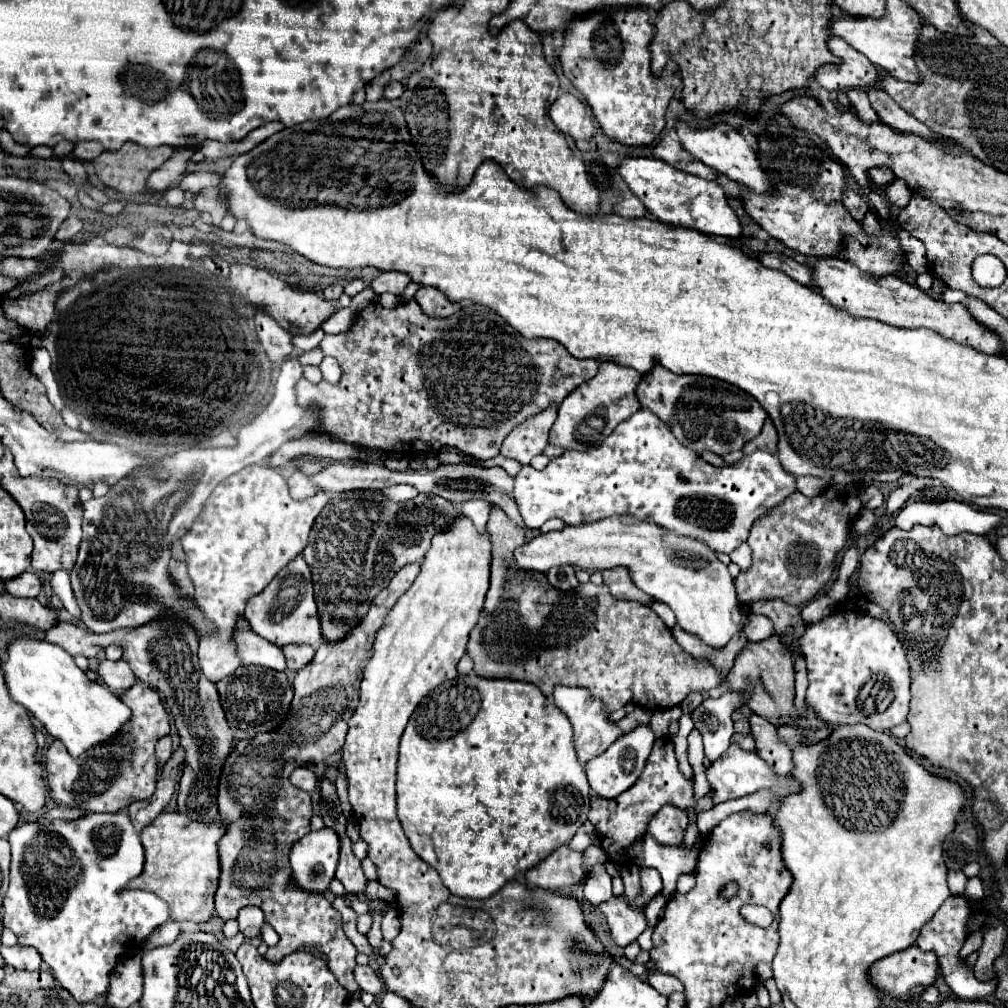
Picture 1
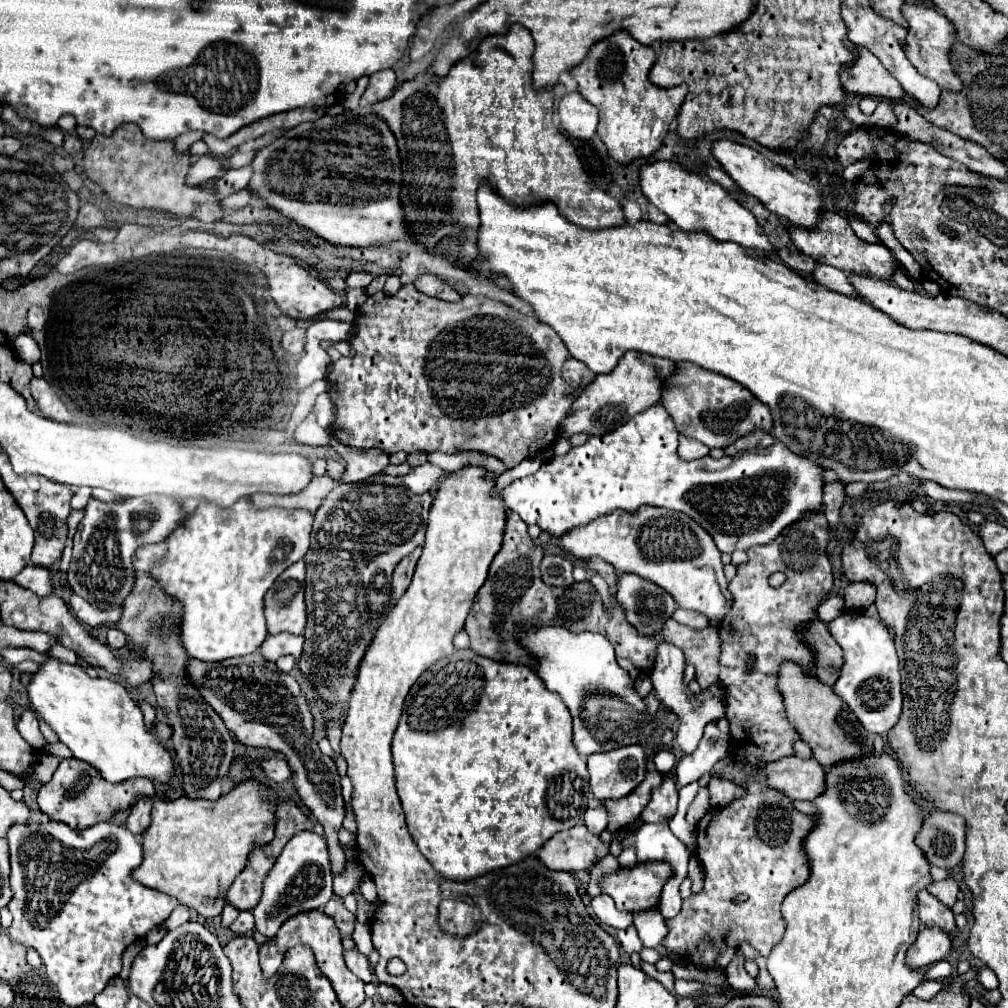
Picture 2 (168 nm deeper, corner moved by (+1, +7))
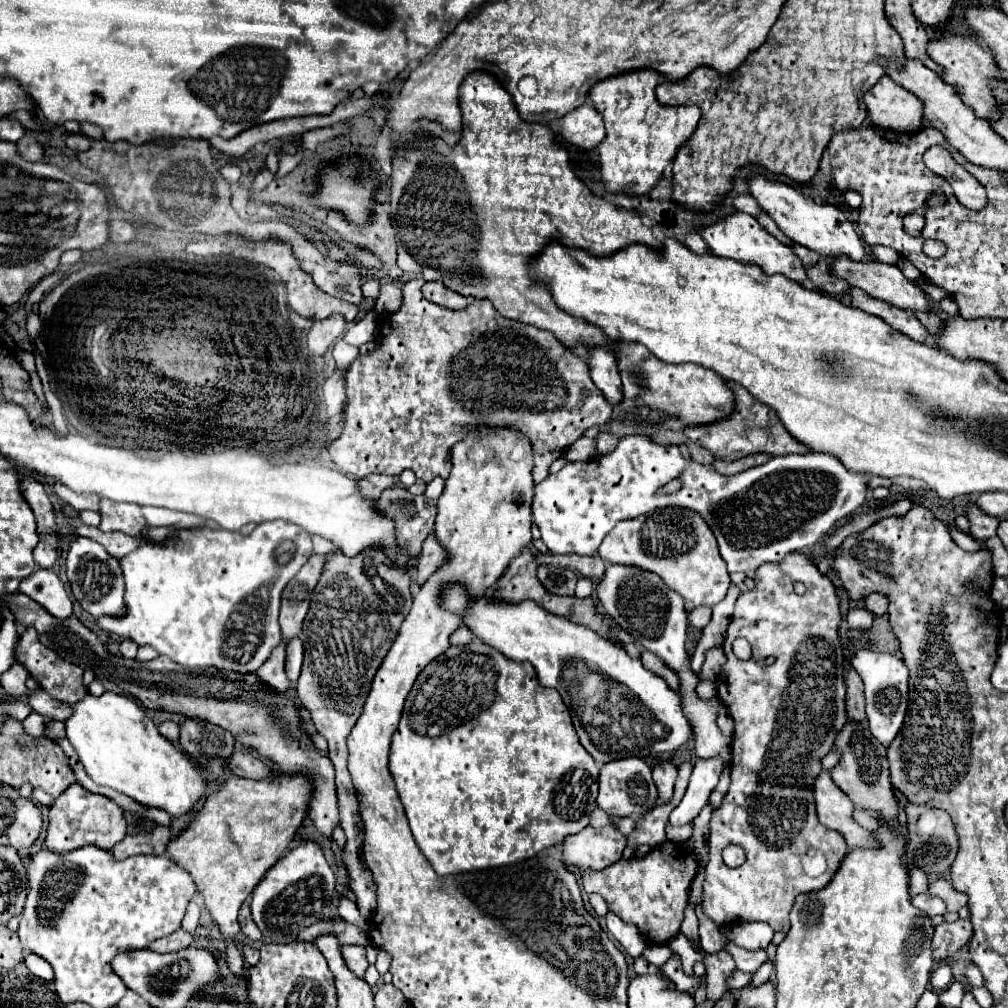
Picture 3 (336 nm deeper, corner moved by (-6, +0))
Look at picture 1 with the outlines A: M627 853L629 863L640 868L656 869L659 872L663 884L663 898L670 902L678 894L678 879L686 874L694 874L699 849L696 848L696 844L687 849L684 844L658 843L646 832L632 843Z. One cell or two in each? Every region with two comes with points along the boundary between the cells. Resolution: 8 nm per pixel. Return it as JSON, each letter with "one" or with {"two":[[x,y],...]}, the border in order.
{"A":"one"}

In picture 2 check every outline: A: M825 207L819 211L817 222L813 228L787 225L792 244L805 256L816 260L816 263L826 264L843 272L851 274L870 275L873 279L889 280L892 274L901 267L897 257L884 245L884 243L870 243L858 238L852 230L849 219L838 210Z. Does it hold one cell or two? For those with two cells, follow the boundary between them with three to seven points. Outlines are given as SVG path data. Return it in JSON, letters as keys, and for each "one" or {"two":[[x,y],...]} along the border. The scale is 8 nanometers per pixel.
{"A":"one"}

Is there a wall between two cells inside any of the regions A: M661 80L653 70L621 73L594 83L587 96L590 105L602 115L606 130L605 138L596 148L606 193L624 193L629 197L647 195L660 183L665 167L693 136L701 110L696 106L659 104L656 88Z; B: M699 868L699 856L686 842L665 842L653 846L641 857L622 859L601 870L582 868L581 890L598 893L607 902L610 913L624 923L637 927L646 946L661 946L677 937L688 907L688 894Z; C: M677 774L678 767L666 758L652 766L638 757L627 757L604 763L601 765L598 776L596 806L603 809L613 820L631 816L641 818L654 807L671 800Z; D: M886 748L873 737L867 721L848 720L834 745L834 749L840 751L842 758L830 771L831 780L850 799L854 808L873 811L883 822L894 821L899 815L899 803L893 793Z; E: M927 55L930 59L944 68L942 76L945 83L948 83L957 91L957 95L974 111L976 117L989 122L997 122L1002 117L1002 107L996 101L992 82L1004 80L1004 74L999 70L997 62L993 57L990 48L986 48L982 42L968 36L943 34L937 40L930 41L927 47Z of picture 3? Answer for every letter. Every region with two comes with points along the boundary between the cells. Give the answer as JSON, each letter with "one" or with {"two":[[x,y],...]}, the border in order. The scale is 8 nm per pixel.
{"A":"one","B":"one","C":{"two":[[652,766],[651,778],[656,787],[657,798],[655,801],[658,804]]},"D":"one","E":"one"}

